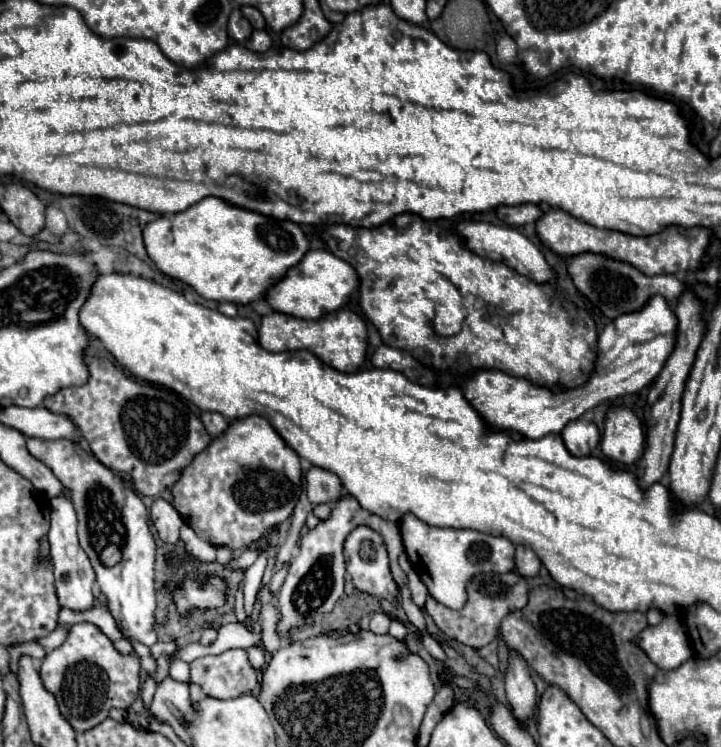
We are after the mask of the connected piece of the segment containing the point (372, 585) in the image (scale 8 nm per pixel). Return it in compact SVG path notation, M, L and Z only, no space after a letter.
M357 526L345 540L345 558L347 558L347 572L351 574L351 580L357 590L375 596L379 600L395 600L399 594L399 586L391 576L389 558L385 550L383 538L369 526Z

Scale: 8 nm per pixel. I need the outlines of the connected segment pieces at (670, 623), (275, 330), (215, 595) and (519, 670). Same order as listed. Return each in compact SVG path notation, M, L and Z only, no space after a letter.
M665 616L659 626L647 626L637 636L637 644L659 670L677 670L693 656L687 628L679 616Z
M349 308L329 312L317 320L301 320L295 316L273 312L263 316L263 322L258 328L257 341L269 352L309 350L317 358L321 358L327 366L333 366L335 370L355 372L365 362L367 326L365 326L365 320Z
M205 578L203 584L185 580L179 590L173 590L177 610L185 614L191 608L215 608L225 600L225 584L219 578Z
M511 650L511 660L505 672L505 692L507 692L507 700L513 708L515 718L523 724L527 716L533 714L537 690L531 678L529 664L515 650Z

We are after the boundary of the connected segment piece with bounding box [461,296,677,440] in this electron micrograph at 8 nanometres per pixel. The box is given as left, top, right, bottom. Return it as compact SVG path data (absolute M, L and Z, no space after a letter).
M653 296L641 312L623 314L603 328L597 338L597 360L591 376L583 386L551 390L529 382L527 378L509 376L499 370L479 370L471 380L463 380L461 388L473 408L487 420L493 430L517 430L527 438L561 432L571 420L577 420L587 410L605 400L615 400L625 394L635 394L651 384L661 372L675 344L677 318L671 306L661 296Z

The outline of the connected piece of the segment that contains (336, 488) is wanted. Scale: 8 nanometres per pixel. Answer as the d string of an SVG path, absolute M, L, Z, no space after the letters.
M311 466L305 474L307 480L307 496L311 504L321 504L321 502L337 502L341 498L341 480L337 474Z

